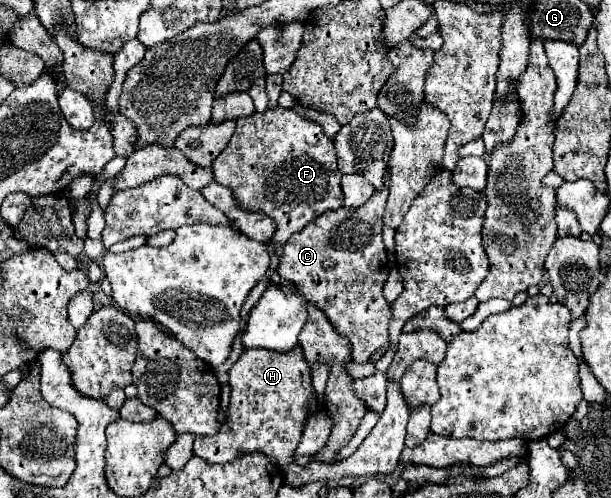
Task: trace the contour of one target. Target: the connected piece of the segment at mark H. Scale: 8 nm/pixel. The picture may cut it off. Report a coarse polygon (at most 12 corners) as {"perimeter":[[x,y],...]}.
{"perimeter":[[244,350],[230,368],[228,420],[194,454],[294,460],[316,398],[310,368]]}

